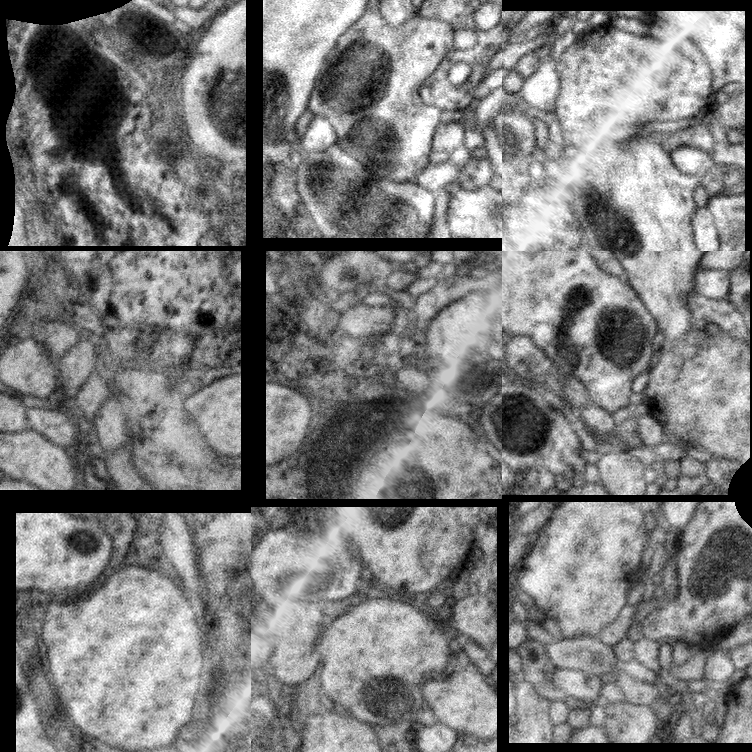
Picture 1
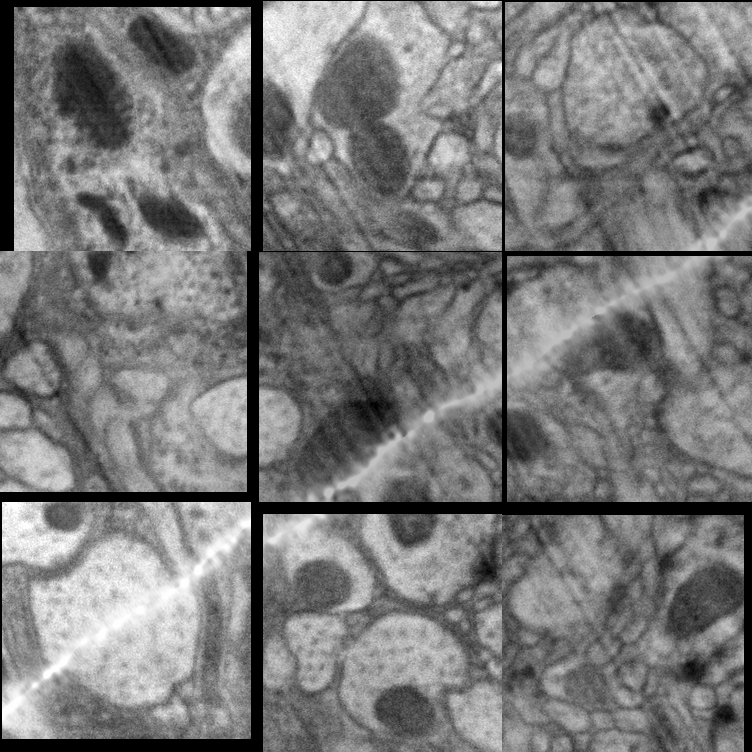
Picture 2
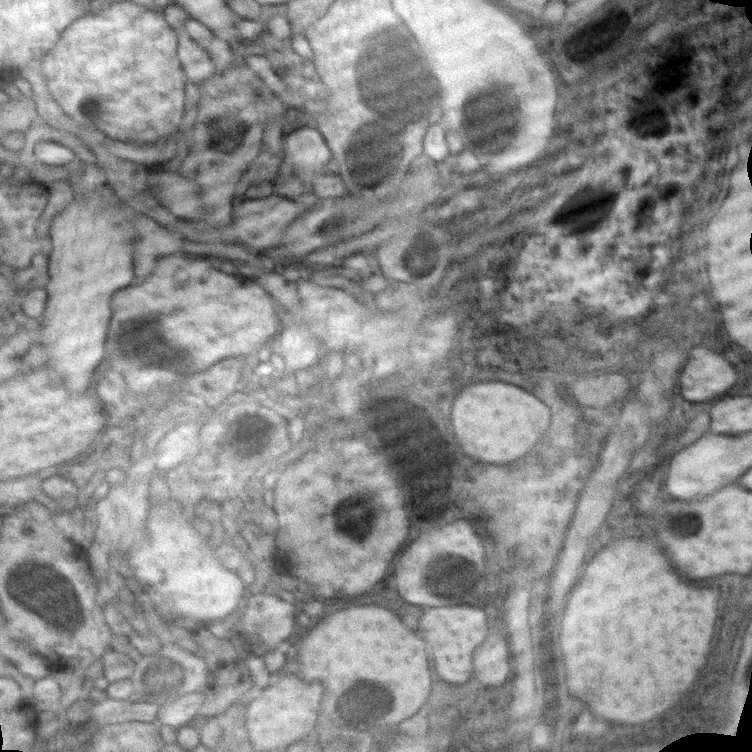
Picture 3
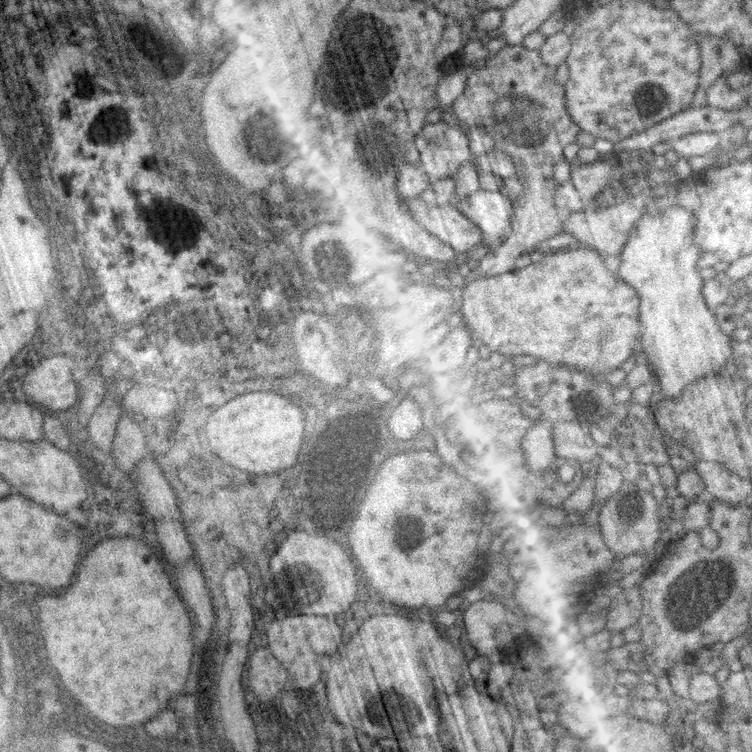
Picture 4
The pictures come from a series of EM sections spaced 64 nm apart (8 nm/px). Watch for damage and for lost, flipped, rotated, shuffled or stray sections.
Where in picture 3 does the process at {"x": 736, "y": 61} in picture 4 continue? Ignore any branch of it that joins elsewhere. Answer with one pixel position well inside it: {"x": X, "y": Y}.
{"x": 259, "y": 224}

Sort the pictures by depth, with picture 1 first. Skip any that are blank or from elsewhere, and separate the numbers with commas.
1, 2, 3, 4

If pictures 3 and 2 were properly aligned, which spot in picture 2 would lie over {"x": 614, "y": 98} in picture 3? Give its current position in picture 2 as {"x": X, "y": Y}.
{"x": 143, "y": 109}

